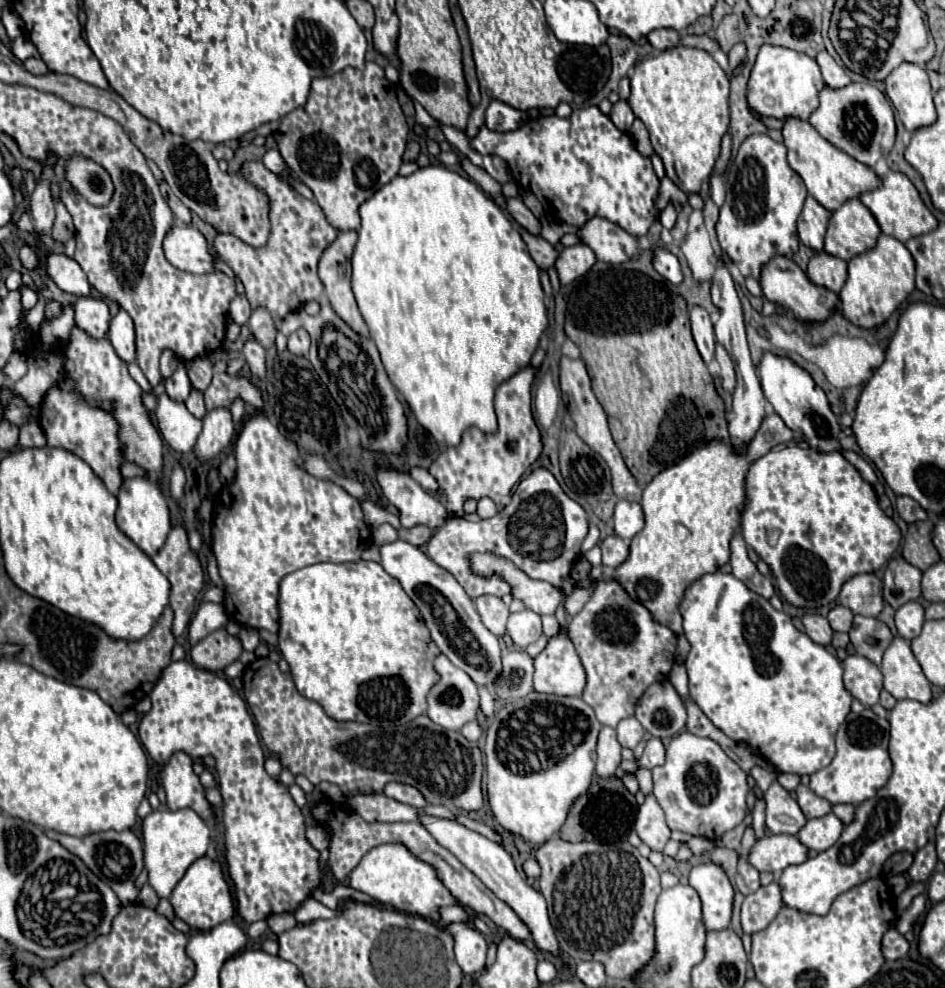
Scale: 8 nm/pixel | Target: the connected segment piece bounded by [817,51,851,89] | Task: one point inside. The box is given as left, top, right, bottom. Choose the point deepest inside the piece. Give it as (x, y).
(834, 76)

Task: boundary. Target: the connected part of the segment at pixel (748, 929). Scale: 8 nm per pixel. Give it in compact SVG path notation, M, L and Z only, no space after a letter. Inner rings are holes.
M775 881L767 887L759 887L743 901L743 907L741 907L743 931L749 935L763 931L777 917L781 907L783 907L783 901L779 897L779 885Z

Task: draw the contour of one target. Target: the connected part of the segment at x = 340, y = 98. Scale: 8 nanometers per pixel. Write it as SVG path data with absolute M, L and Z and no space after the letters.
M367 63L363 71L347 67L331 77L317 77L311 83L307 103L281 119L275 139L289 169L313 191L315 201L327 215L327 221L331 221L339 231L349 231L359 229L361 225L359 207L397 175L407 135L409 125L397 101L395 85L385 79L385 73L377 63Z

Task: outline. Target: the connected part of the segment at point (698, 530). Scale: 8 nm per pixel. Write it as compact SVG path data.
M767 415L741 453L737 453L731 443L713 439L693 449L691 455L683 457L673 467L663 469L643 491L641 507L645 513L645 527L633 537L629 557L617 567L615 579L633 599L647 605L659 623L667 625L677 635L683 635L679 605L687 587L729 563L731 539L739 531L739 517L747 501L747 471L753 461L773 449L773 441L765 441L763 433L771 433L775 445L793 441L793 431L785 427L781 417Z

